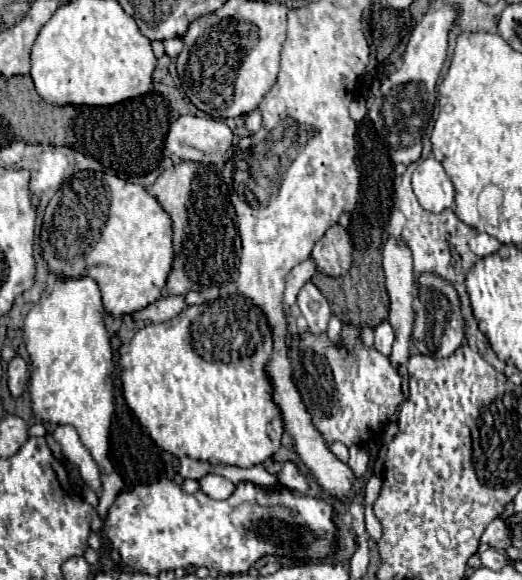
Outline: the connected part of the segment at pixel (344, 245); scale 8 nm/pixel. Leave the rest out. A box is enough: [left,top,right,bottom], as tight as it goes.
[312,226,352,276]

